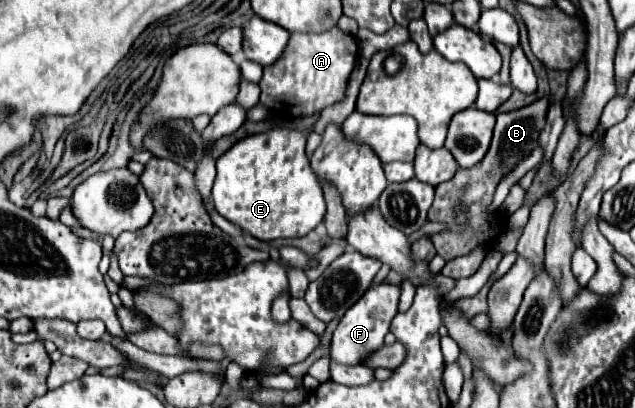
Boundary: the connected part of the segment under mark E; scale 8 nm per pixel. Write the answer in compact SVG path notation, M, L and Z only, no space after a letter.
M272 129L266 133L240 139L240 143L232 145L216 161L216 169L218 173L212 187L212 201L216 211L224 219L240 225L244 231L248 231L256 239L274 241L274 239L304 237L326 215L326 201L322 195L322 187L306 157L306 133L290 131L290 129Z

